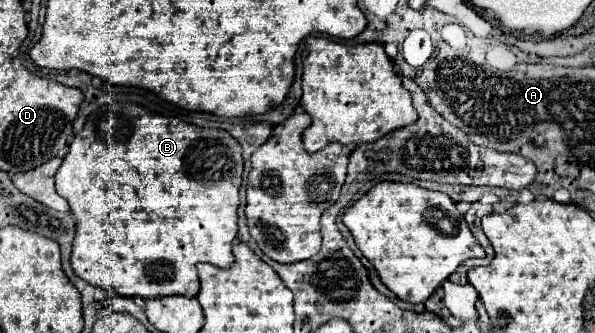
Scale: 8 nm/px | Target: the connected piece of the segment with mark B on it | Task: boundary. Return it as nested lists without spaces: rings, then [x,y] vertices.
[[[114,104],[114,106],[102,106],[90,116],[92,122],[92,132],[88,126],[88,120],[82,128],[82,132],[76,134],[76,138],[70,144],[70,152],[64,158],[58,174],[56,174],[56,192],[64,196],[70,204],[72,214],[76,216],[76,236],[74,236],[74,248],[72,248],[72,268],[74,272],[94,284],[102,286],[108,290],[114,290],[118,296],[126,298],[164,298],[164,296],[188,296],[194,298],[198,296],[200,282],[198,282],[198,272],[196,264],[198,262],[208,262],[218,268],[230,268],[234,262],[232,256],[232,242],[238,234],[238,206],[240,206],[240,186],[242,186],[242,148],[226,130],[212,130],[212,128],[201,128],[186,124],[176,117],[166,117],[159,114],[152,114],[150,110],[138,106],[138,104]]]

